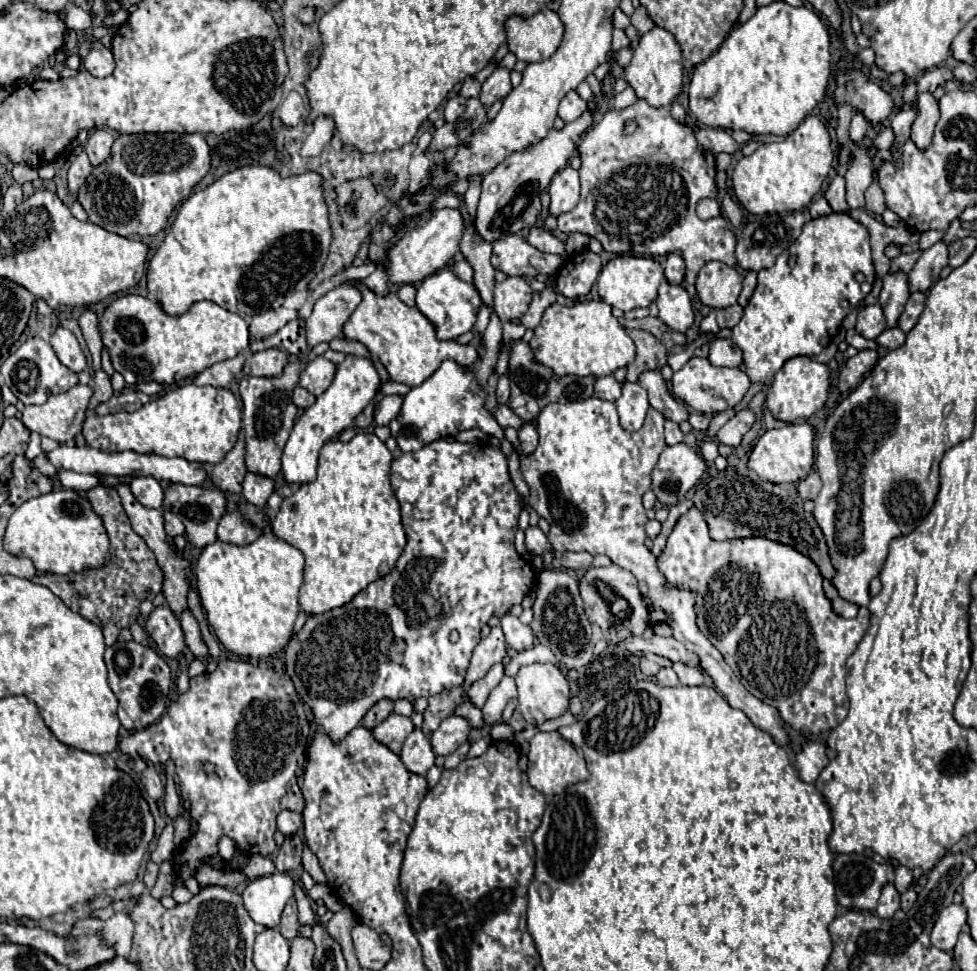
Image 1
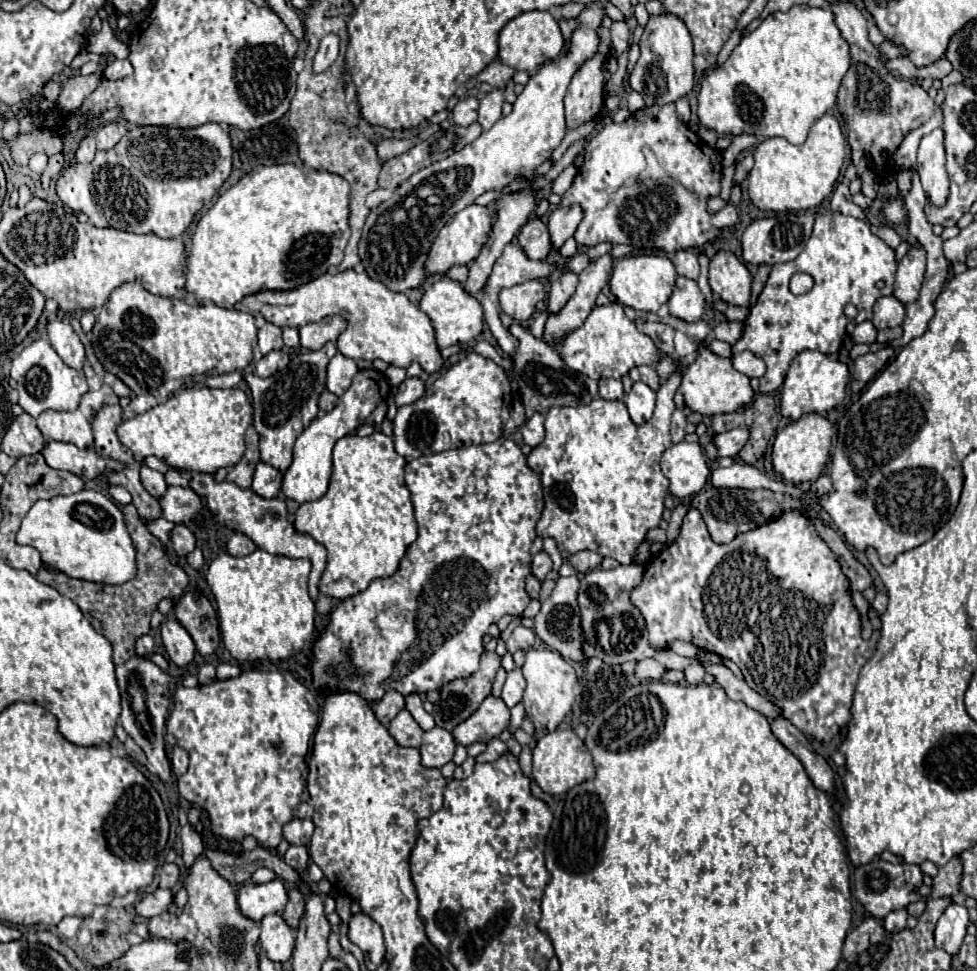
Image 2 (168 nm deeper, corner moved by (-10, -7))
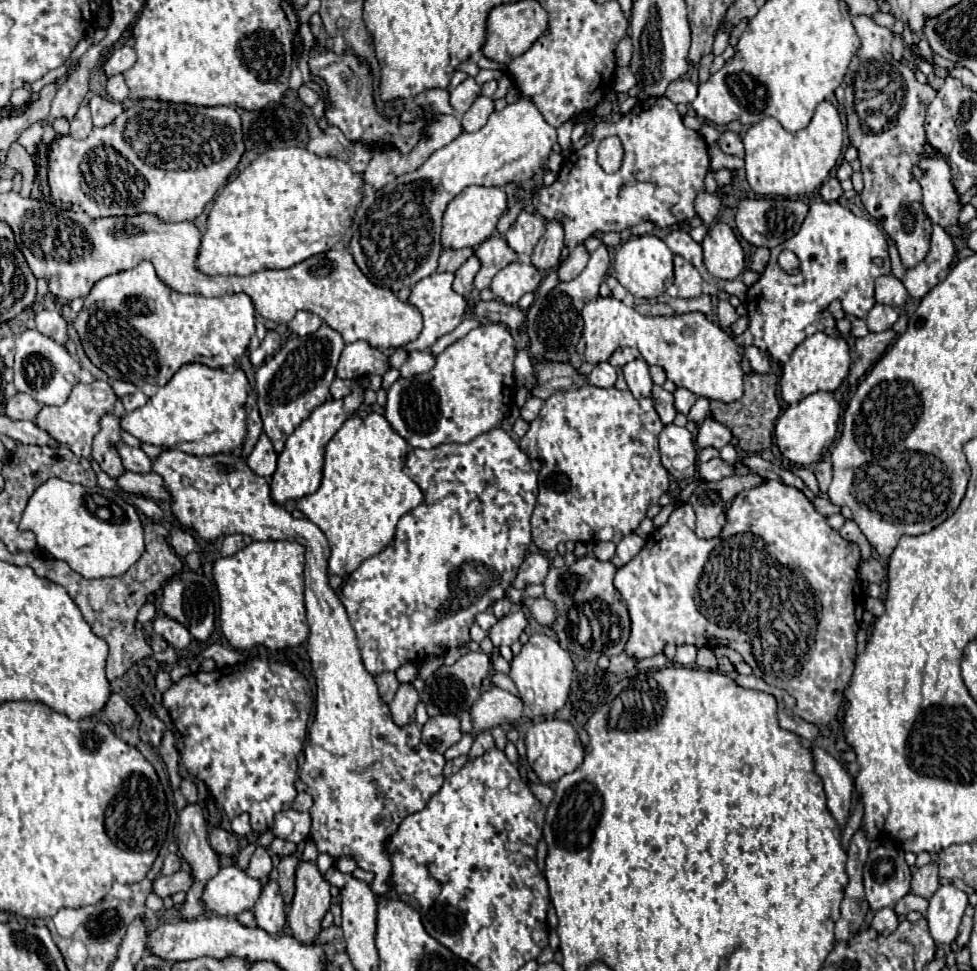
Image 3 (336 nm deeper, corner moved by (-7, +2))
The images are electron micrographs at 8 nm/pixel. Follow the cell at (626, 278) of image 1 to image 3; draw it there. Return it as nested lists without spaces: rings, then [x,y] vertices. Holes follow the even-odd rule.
[[[655,235],[631,237],[617,249],[613,273],[619,279],[619,283],[635,297],[659,297],[667,291],[669,285],[673,285],[673,253],[665,245],[665,241],[661,241]]]

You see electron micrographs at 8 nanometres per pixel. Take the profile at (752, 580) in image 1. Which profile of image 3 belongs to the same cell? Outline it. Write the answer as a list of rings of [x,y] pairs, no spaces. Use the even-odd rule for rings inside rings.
[[[765,481],[763,485],[757,485],[753,489],[745,489],[743,493],[739,493],[739,497],[735,497],[735,501],[731,503],[731,507],[727,509],[727,523],[723,527],[723,531],[719,533],[719,537],[715,539],[699,539],[695,535],[695,511],[689,503],[683,503],[681,507],[677,507],[669,521],[659,527],[657,531],[653,531],[647,537],[645,547],[623,567],[619,567],[619,571],[615,573],[615,589],[621,593],[627,609],[629,609],[629,617],[631,617],[631,637],[627,641],[627,649],[625,653],[635,657],[635,659],[645,659],[645,657],[653,657],[657,653],[663,653],[663,647],[667,643],[673,645],[695,645],[695,647],[731,647],[735,651],[739,651],[745,659],[745,663],[749,663],[753,667],[753,673],[757,677],[761,677],[763,681],[767,681],[769,685],[777,685],[781,689],[785,689],[789,695],[795,697],[797,705],[793,709],[795,715],[799,715],[801,719],[815,723],[817,727],[827,725],[839,711],[839,707],[843,705],[843,691],[851,679],[853,673],[853,661],[855,661],[855,635],[859,631],[859,623],[861,623],[861,615],[863,615],[863,589],[861,583],[857,581],[857,567],[859,567],[861,555],[859,555],[859,545],[853,541],[847,541],[839,535],[839,531],[831,529],[827,525],[827,517],[823,517],[813,503],[803,495],[803,491],[785,485],[781,481]]]

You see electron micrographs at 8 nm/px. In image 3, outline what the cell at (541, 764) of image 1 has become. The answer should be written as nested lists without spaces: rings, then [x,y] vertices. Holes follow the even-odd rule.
[[[547,719],[547,721],[531,725],[525,733],[525,747],[527,747],[529,767],[541,779],[541,783],[547,783],[547,785],[559,781],[565,773],[575,771],[581,765],[583,755],[585,755],[577,731],[573,729],[571,723],[561,721],[561,719]]]

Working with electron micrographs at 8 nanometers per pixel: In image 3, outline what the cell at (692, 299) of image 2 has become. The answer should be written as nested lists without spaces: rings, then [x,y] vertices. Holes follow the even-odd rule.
[[[675,255],[673,261],[675,261],[675,285],[679,289],[679,297],[683,299],[699,297],[703,289],[703,279],[699,271],[679,255]]]

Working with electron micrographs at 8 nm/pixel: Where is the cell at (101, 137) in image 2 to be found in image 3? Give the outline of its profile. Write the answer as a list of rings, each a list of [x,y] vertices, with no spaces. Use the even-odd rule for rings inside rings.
[[[93,95],[93,99],[89,101],[89,107],[91,107],[91,115],[93,115],[93,125],[97,125],[97,127],[109,125],[123,111],[123,105],[119,101],[111,101],[101,95]]]

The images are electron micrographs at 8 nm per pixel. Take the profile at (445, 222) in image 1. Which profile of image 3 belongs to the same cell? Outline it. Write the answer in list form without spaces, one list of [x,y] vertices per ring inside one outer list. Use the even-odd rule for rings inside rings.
[[[471,185],[463,193],[459,193],[447,207],[443,215],[443,233],[441,233],[441,243],[443,247],[473,247],[477,249],[485,239],[491,237],[491,233],[497,227],[499,217],[507,211],[507,193],[499,187],[479,187]]]

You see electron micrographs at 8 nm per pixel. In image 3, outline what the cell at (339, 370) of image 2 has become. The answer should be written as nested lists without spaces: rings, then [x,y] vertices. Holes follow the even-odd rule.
[[[355,341],[345,345],[339,365],[337,377],[339,379],[357,379],[363,375],[385,375],[389,369],[387,355],[381,349],[367,345],[367,341]]]

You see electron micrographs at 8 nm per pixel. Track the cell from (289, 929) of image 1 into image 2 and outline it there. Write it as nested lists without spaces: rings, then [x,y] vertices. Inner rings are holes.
[[[292,888],[292,890],[288,892],[288,896],[290,896],[290,900],[288,900],[288,904],[286,904],[286,910],[284,910],[282,918],[286,920],[286,924],[288,924],[292,930],[296,930],[296,928],[298,928],[298,922],[300,922],[300,918],[302,918],[302,914],[304,914],[306,900],[304,900],[304,896],[302,896],[296,888]]]

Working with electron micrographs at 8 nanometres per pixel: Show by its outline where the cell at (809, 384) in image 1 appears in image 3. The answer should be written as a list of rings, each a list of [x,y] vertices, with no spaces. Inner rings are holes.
[[[815,333],[807,337],[793,353],[791,359],[783,365],[781,373],[781,397],[791,405],[815,391],[835,391],[841,381],[849,375],[851,353],[843,337],[831,337],[827,333]]]

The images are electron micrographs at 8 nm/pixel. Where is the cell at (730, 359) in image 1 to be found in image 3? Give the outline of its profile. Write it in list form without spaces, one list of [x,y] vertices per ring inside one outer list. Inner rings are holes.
[[[747,347],[745,355],[751,361],[751,369],[755,373],[771,373],[771,369],[773,369],[771,367],[771,357],[765,351],[761,351],[757,347]]]

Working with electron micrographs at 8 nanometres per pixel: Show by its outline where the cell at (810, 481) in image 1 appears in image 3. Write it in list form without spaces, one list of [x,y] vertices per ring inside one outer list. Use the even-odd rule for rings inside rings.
[[[819,461],[815,467],[813,467],[813,473],[819,481],[819,489],[823,493],[827,493],[827,487],[831,483],[831,461]]]

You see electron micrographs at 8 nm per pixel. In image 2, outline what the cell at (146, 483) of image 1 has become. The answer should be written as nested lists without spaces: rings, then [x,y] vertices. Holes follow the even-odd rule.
[[[142,464],[140,468],[140,480],[144,484],[144,488],[158,500],[162,498],[162,494],[166,492],[166,480],[164,480],[164,474],[156,472],[156,470],[150,470],[146,464]]]

